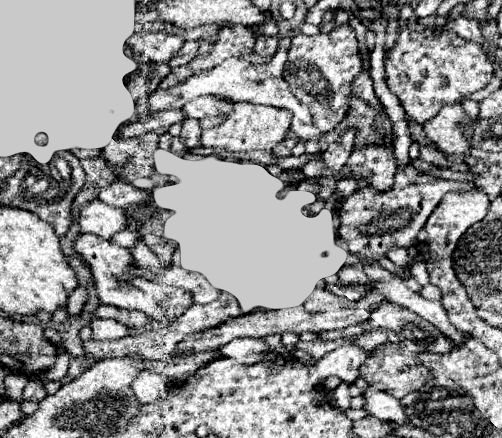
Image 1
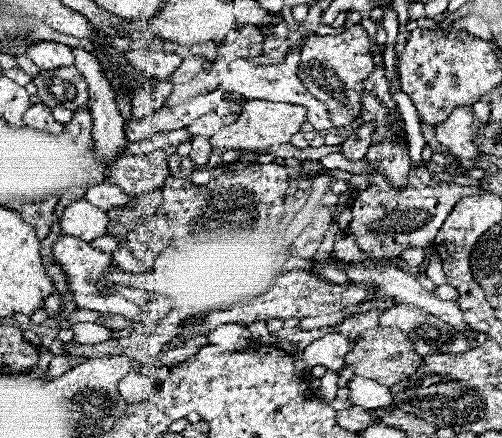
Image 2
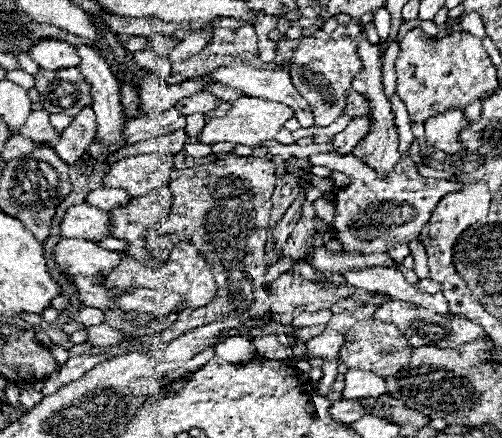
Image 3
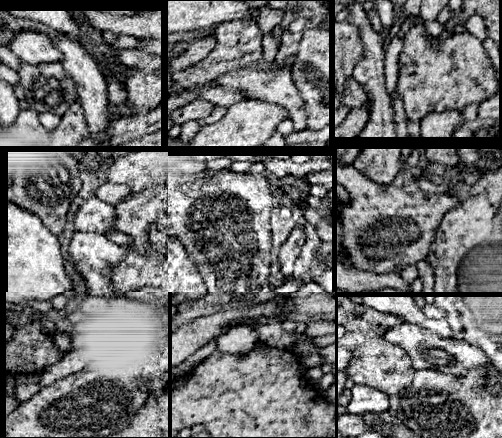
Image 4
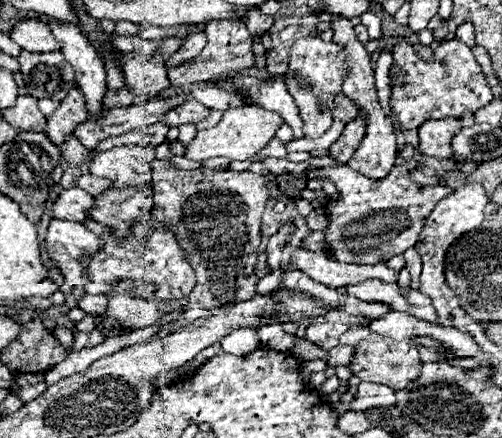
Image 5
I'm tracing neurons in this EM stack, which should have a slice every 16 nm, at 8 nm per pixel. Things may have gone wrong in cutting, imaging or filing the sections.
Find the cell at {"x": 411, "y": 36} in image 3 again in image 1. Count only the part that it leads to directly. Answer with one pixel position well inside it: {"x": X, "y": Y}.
{"x": 426, "y": 71}

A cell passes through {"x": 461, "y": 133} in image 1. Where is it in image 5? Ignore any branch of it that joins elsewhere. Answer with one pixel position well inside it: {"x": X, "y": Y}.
{"x": 435, "y": 136}

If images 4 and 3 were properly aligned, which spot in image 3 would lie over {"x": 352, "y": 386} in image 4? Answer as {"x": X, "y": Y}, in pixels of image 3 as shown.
{"x": 344, "y": 372}

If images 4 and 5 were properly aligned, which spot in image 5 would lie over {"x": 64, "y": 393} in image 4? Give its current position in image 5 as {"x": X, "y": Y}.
{"x": 70, "y": 391}

